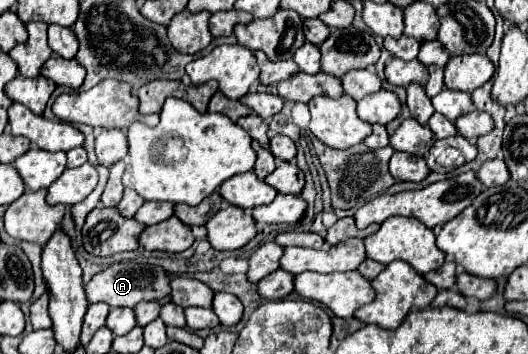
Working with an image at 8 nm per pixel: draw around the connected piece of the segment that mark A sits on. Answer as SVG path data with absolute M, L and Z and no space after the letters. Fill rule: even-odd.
M114 263L108 269L96 273L84 287L88 303L108 303L110 307L134 307L140 301L158 301L168 295L168 273L154 265L144 263Z

